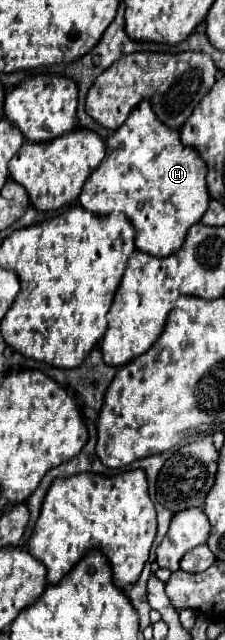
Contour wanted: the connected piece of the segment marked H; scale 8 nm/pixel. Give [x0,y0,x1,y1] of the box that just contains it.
[78,101,208,257]

